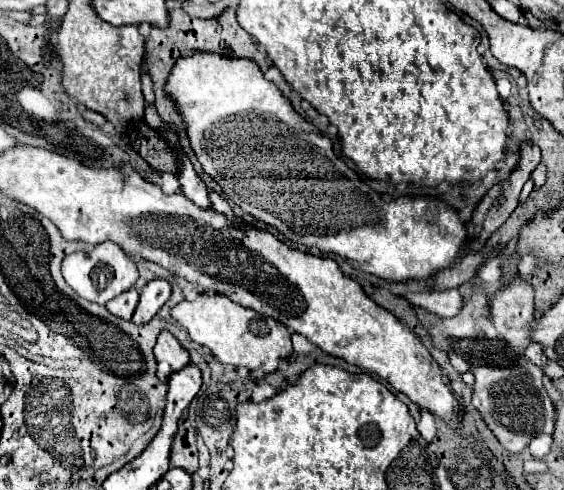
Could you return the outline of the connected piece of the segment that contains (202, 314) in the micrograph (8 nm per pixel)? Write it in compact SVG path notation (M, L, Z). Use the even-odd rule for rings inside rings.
M201 295L195 301L181 301L171 309L171 317L189 331L189 337L195 343L209 347L225 365L273 373L281 359L293 357L291 333L285 325L275 319L259 319L253 309L237 305L225 295Z

